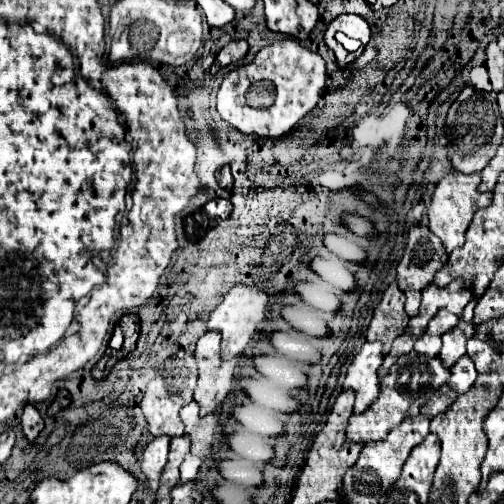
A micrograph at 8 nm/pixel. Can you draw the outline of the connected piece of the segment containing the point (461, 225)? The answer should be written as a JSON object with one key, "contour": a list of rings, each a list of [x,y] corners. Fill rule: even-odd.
{"contour":[[[454,172],[454,174],[448,174],[448,176],[444,176],[440,182],[438,182],[438,186],[436,186],[436,190],[434,190],[434,194],[432,194],[432,200],[430,200],[430,208],[428,208],[428,218],[430,218],[430,222],[428,222],[428,228],[432,228],[432,232],[442,240],[442,244],[444,244],[444,248],[446,248],[446,252],[450,254],[454,248],[458,248],[458,246],[462,246],[464,244],[464,232],[466,232],[466,228],[468,228],[468,224],[470,224],[470,220],[472,220],[472,214],[478,210],[478,208],[482,208],[482,206],[488,206],[490,204],[490,194],[480,194],[478,192],[478,186],[476,186],[476,180],[474,180],[474,184],[472,184],[472,178],[476,178],[476,176],[464,176],[464,174],[460,174],[460,172]]]}

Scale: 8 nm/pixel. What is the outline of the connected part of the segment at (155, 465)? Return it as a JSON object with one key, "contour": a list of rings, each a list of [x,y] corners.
{"contour":[[[158,436],[154,438],[142,456],[142,464],[140,470],[144,472],[144,476],[148,478],[150,488],[156,492],[158,490],[158,480],[160,480],[160,472],[166,466],[168,460],[168,446],[170,446],[170,438],[168,436]]]}

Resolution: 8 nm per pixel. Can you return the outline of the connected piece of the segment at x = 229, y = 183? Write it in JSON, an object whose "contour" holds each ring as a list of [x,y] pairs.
{"contour":[[[224,165],[217,174],[219,186],[223,189],[231,190],[234,186],[233,177],[231,175],[230,166]]]}

